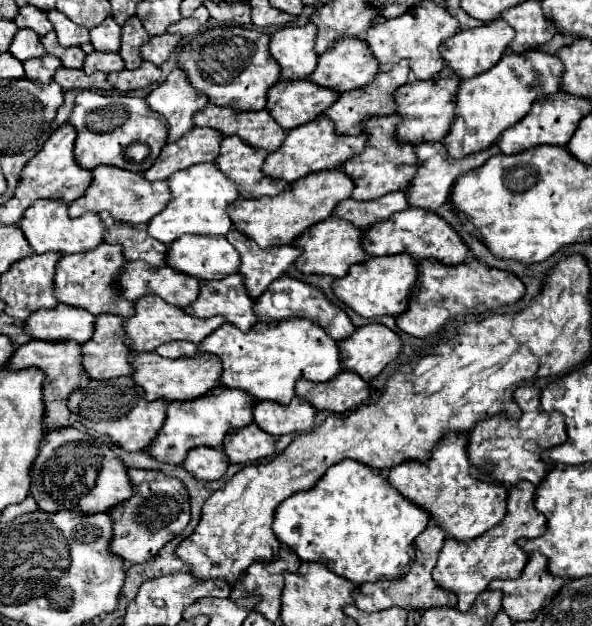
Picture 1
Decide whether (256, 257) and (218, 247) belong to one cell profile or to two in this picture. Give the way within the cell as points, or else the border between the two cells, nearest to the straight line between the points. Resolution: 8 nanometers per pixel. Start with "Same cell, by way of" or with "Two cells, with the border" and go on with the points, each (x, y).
Two cells, with the border (226, 237), (228, 239), (228, 242), (230, 242), (230, 244), (234, 248), (236, 248), (237, 253), (240, 253), (241, 264), (239, 273)

